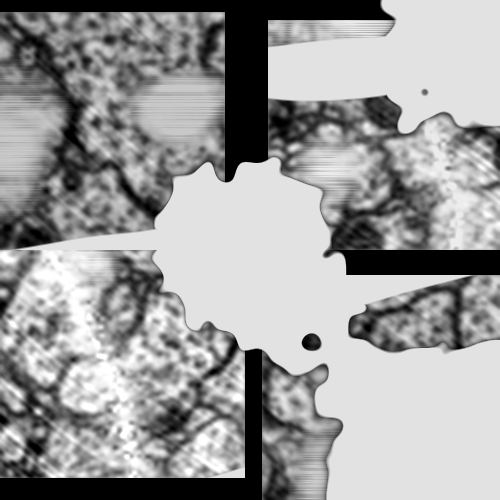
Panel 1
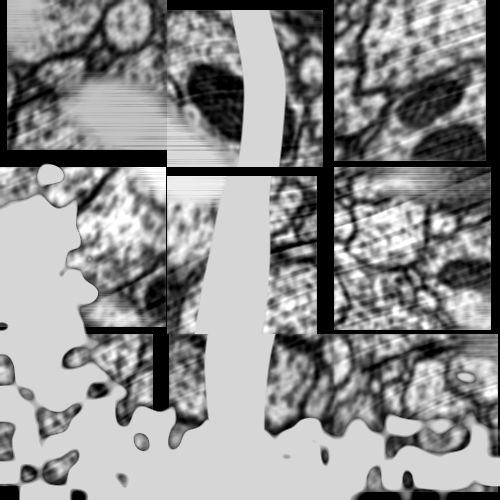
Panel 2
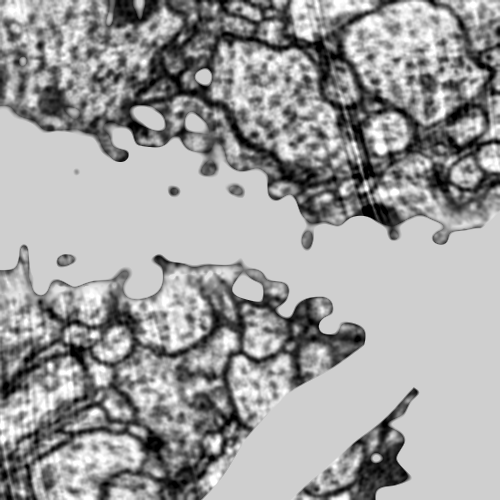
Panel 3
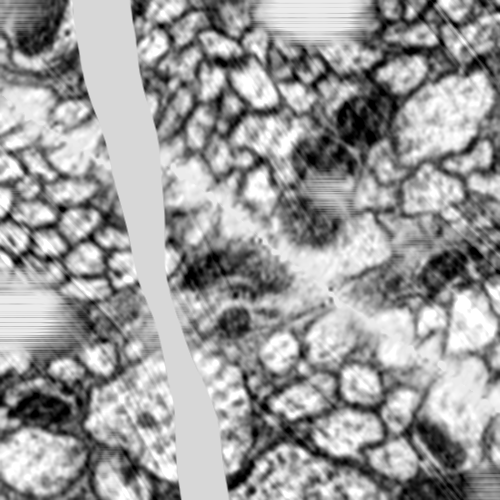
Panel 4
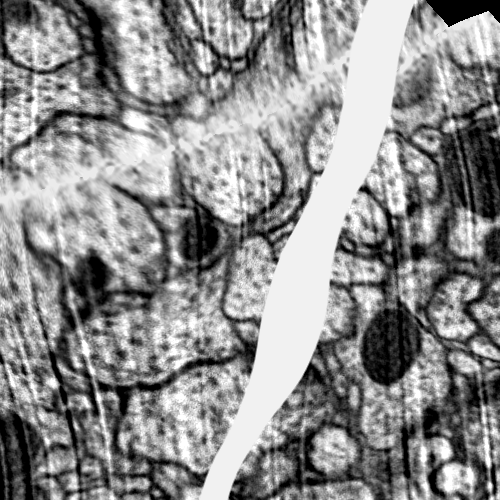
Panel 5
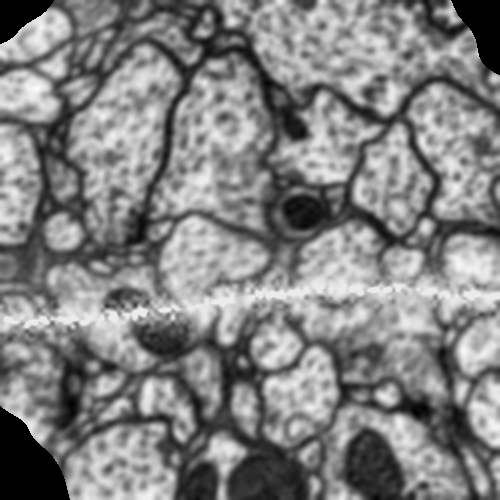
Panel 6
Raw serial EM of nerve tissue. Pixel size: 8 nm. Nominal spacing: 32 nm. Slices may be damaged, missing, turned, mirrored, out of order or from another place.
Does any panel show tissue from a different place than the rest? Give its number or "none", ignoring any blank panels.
4

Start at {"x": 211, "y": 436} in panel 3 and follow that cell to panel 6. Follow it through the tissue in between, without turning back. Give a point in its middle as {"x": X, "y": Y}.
{"x": 389, "y": 393}

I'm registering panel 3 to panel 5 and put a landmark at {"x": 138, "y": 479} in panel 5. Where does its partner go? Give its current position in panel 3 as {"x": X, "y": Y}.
{"x": 251, "y": 16}

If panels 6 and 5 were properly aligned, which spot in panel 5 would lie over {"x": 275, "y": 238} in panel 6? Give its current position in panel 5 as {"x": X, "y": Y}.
{"x": 231, "y": 246}

